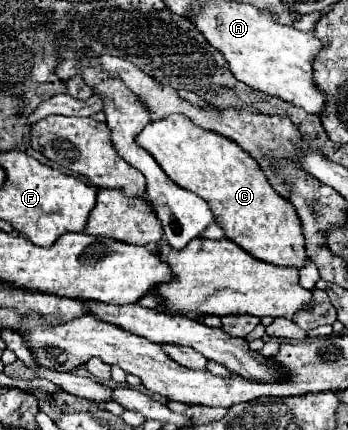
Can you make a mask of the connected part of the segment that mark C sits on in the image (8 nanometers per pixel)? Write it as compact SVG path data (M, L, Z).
M170 115L150 121L136 137L136 143L154 155L156 163L172 181L208 201L216 221L224 227L226 237L236 241L236 245L256 259L274 265L304 265L304 235L300 227L302 223L294 213L294 205L276 193L270 181L266 181L260 165L246 155L246 151L238 149L234 141L218 133L210 133L208 129L198 129L198 125L182 115Z

